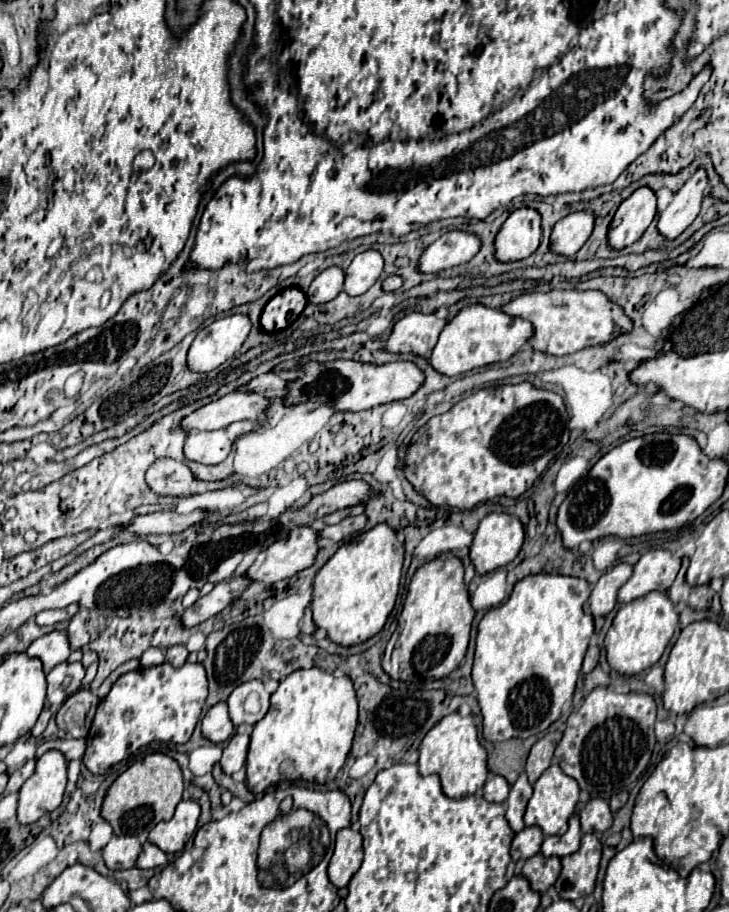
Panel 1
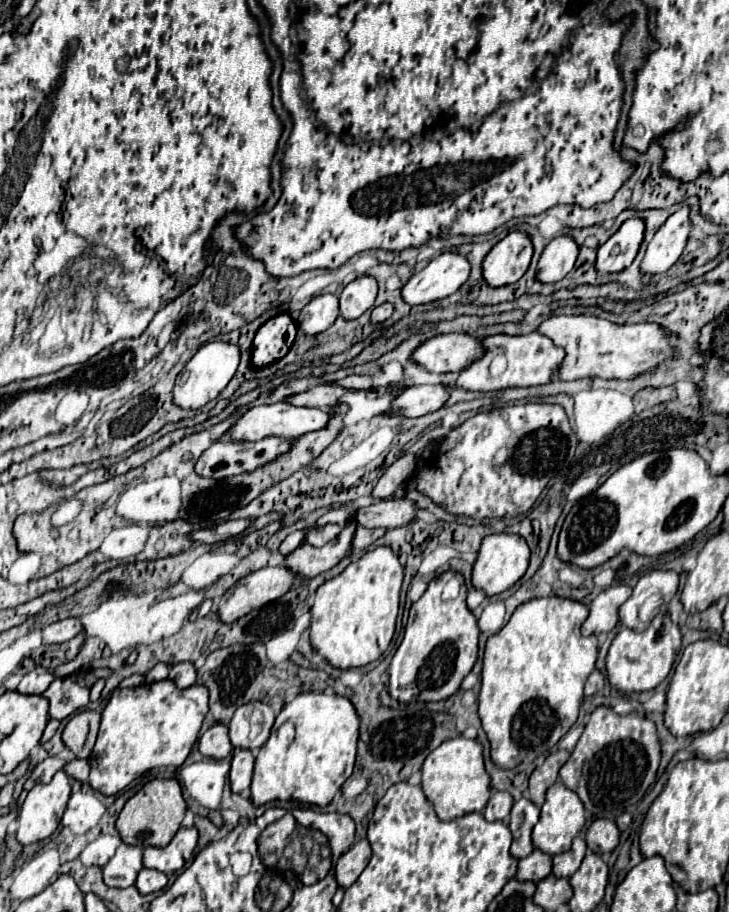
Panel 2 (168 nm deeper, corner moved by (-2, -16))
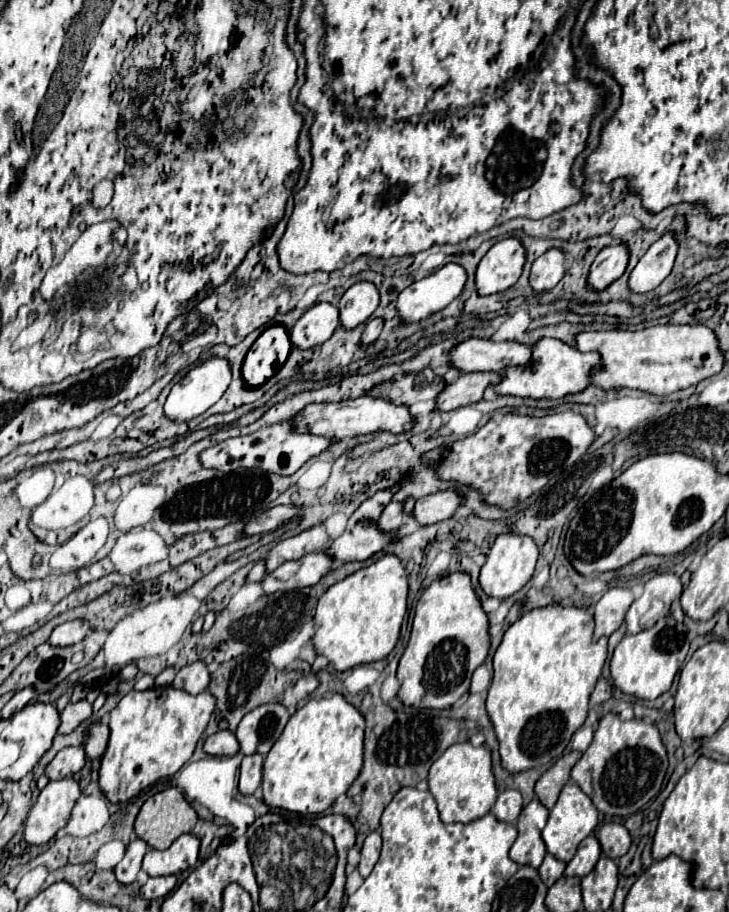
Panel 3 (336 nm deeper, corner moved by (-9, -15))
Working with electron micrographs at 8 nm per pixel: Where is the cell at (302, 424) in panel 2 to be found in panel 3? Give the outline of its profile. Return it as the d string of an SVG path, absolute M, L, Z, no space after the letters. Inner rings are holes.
M359 397L359 399L345 399L337 403L311 403L303 407L293 419L291 427L293 431L309 431L313 435L321 435L329 441L339 441L345 437L355 437L355 435L367 435L367 433L377 433L377 431L391 431L391 433L401 433L409 429L413 423L413 415L409 413L407 407L403 405L393 405L383 399L373 399L373 397Z

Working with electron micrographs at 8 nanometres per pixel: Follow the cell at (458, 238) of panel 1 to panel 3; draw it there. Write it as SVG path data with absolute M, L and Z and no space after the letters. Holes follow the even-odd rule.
M447 263L435 273L413 281L401 291L397 311L403 321L421 321L445 309L465 287L465 269L459 263Z

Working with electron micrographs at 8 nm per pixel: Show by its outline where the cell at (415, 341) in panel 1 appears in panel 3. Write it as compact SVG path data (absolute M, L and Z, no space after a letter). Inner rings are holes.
M469 337L449 351L449 363L461 373L501 371L507 365L525 365L531 359L531 347L513 341L491 341Z

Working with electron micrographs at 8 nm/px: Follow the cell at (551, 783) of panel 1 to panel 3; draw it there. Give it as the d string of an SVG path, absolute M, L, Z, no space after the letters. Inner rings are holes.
M567 783L555 803L555 807L551 809L549 813L549 821L543 829L543 841L545 841L545 847L547 851L561 859L561 861L571 861L575 851L577 851L577 845L597 827L597 809L595 805L591 803L591 799L577 787L577 783Z

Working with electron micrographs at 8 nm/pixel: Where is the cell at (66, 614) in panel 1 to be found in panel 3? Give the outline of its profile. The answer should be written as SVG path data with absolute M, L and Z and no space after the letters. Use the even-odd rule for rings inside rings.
M75 619L75 621L67 621L59 627L53 629L51 637L49 637L49 643L51 645L59 645L59 647L67 647L67 645L75 645L79 643L87 631L89 631L89 623L85 623L85 619Z

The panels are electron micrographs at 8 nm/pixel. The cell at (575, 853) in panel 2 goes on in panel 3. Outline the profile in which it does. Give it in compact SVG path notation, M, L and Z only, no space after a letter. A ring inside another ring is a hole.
M589 835L587 839L583 839L579 843L579 849L577 849L575 857L567 863L565 877L583 877L583 875L587 875L595 867L599 855L601 855L601 847L599 847L597 837Z

